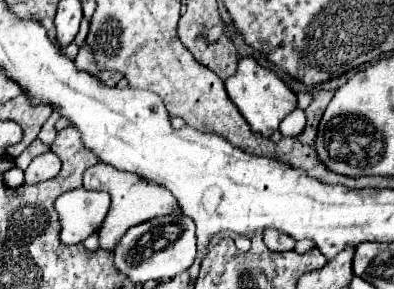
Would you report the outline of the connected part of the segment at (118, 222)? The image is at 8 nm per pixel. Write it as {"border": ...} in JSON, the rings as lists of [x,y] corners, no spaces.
{"border":[[[98,162],[96,166],[90,166],[84,172],[84,188],[86,190],[104,190],[112,198],[108,216],[104,220],[104,226],[100,228],[100,234],[98,234],[102,250],[112,250],[112,246],[116,246],[116,242],[124,236],[124,232],[128,228],[142,224],[142,222],[148,222],[152,218],[164,216],[164,214],[172,214],[172,210],[178,206],[176,198],[172,198],[172,192],[164,190],[164,186],[152,184],[136,174],[120,172],[114,166],[106,166],[104,162]]]}

